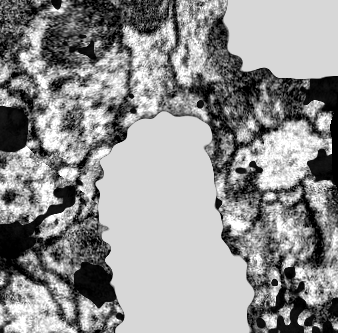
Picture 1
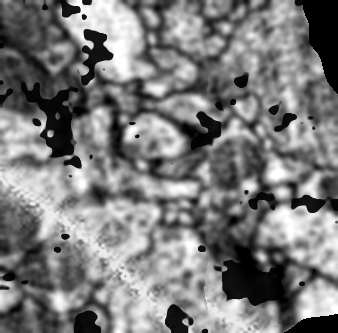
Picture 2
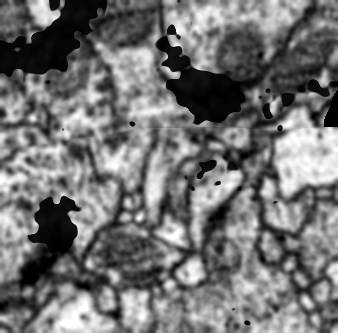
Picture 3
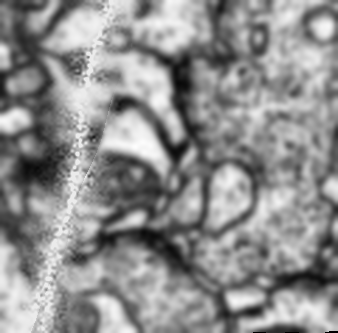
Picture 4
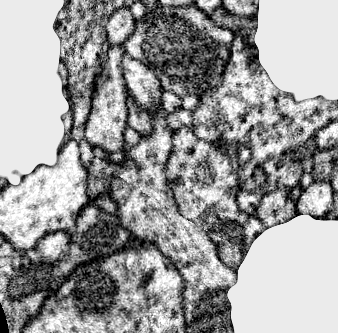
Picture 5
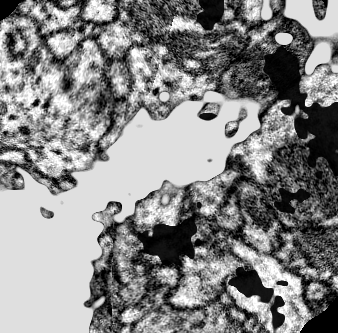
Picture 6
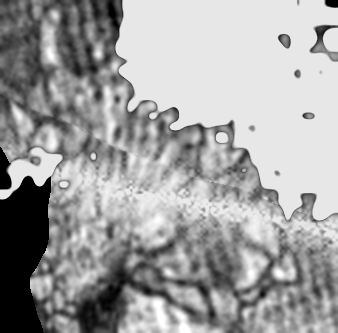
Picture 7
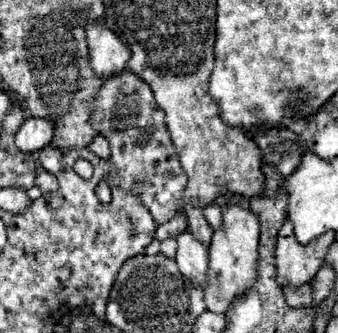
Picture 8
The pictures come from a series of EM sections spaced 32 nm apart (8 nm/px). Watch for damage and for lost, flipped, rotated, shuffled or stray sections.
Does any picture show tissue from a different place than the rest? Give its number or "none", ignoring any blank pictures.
4

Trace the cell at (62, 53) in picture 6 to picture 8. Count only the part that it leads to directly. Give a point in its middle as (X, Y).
(10, 201)

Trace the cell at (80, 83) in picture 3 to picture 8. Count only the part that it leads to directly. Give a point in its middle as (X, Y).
(141, 148)

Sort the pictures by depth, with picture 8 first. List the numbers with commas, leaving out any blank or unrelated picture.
8, 5, 3, 2, 1, 7, 6

